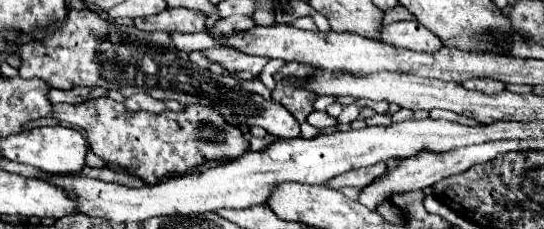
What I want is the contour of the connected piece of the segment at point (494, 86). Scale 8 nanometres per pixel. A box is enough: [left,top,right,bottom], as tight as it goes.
[462,79,506,93]

